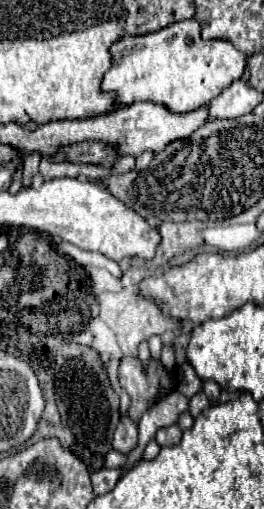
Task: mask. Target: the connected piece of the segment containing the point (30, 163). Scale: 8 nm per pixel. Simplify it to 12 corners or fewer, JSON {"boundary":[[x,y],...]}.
{"boundary":[[26,153],[23,160],[22,186],[30,186],[42,156]]}

